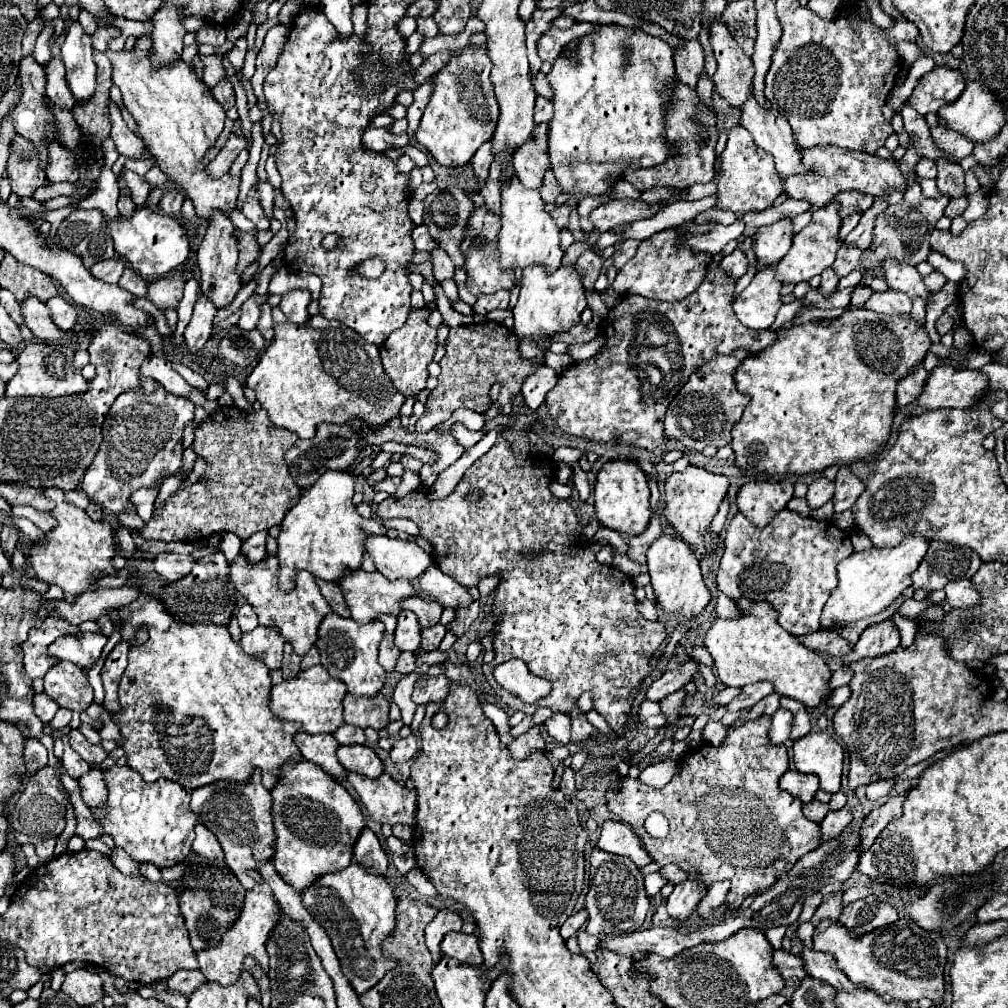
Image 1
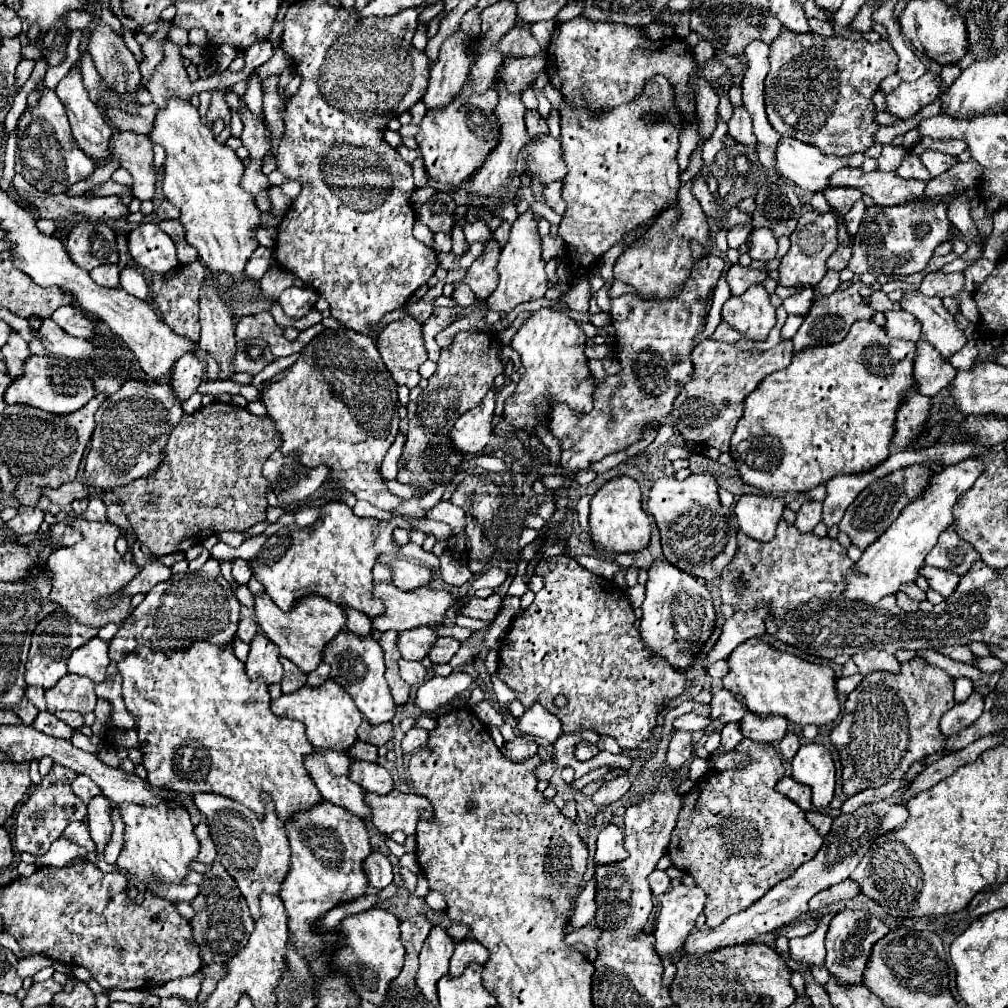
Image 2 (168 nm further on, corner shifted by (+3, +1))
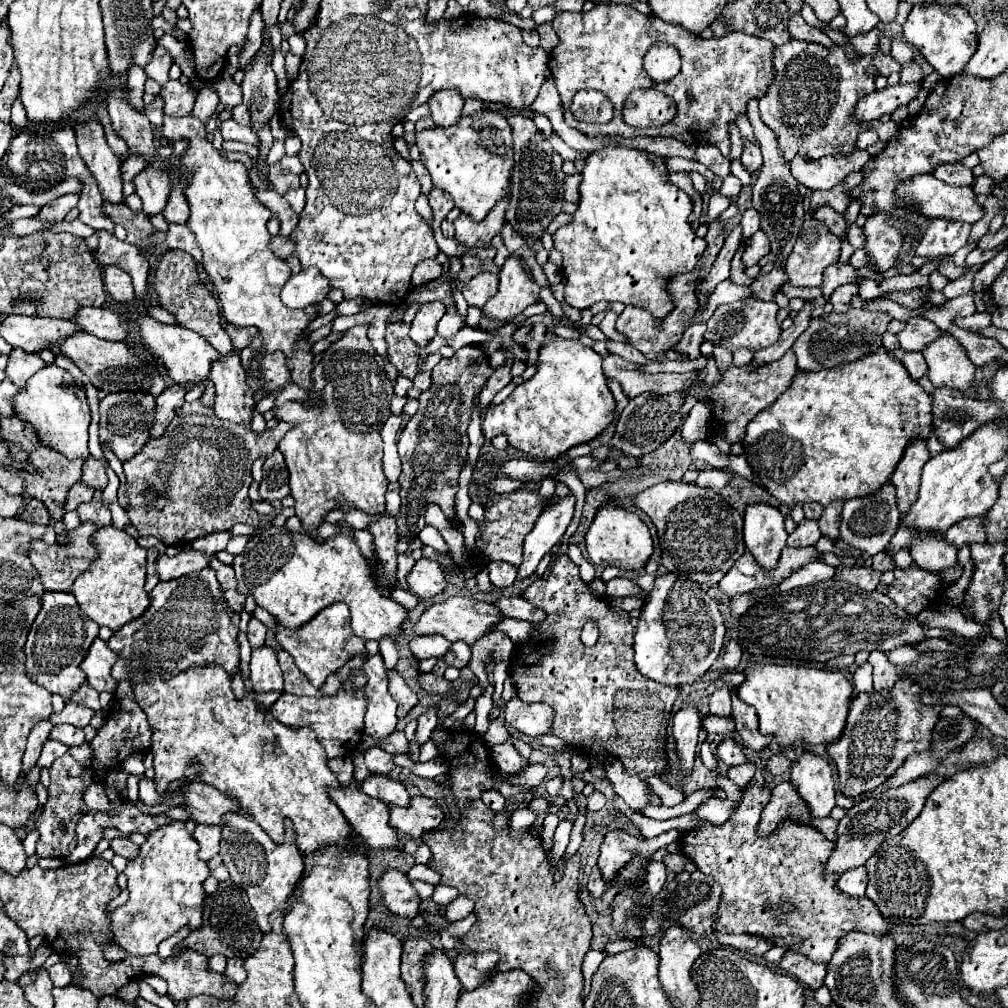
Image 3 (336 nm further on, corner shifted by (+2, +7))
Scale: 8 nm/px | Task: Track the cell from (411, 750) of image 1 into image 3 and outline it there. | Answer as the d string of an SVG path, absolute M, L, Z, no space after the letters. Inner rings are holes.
M431 706L425 714L421 714L417 718L417 722L419 722L419 726L417 726L417 732L415 732L415 742L417 744L425 744L431 738L431 732L435 730L435 726L439 724L437 706Z

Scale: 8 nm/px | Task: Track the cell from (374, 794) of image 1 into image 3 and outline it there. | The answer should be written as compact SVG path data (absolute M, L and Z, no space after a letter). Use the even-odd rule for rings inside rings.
M413 796L409 806L389 806L389 824L393 830L409 834L411 838L419 838L423 830L433 830L443 820L443 810L435 804L435 800L425 796Z

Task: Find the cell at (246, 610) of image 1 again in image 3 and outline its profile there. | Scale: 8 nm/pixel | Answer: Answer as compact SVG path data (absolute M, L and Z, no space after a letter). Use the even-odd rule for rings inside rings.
M251 618L251 620L249 620L247 638L249 638L251 648L257 648L257 646L261 646L261 644L265 642L265 632L267 632L267 628L263 626L261 620L257 620L257 618Z

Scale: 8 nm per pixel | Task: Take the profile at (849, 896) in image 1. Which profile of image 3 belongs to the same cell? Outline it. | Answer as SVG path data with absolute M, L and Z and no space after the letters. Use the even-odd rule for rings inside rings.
M787 950L783 960L781 960L781 970L795 976L801 984L807 984L813 990L823 986L825 968L827 968L827 964L813 962L807 956L803 956L799 952L793 952L793 950Z

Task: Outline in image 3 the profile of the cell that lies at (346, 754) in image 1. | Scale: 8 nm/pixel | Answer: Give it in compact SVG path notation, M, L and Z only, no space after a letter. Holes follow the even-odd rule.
M371 774L367 780L361 782L361 790L373 798L379 798L381 802L391 802L391 804L407 804L409 792L399 780L393 780L383 774Z

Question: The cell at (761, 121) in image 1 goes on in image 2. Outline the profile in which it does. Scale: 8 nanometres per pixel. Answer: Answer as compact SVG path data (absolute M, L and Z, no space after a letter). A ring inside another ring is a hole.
M782 138L776 150L778 172L808 192L822 192L830 176L840 168L858 168L864 162L864 154L850 154L850 158L824 156L818 148L794 138Z

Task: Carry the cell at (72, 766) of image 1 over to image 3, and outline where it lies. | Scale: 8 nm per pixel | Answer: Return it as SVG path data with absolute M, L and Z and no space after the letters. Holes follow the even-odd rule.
M99 782L89 784L85 794L83 794L83 798L85 798L85 804L89 806L89 810L93 810L93 812L109 810L109 798L105 794L105 788Z

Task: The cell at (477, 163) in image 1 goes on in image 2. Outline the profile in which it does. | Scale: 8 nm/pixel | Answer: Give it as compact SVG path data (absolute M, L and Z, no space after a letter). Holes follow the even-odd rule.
M456 223L453 226L452 232L452 250L451 252L456 256L462 256L468 250L468 244L464 236L464 228L462 224Z

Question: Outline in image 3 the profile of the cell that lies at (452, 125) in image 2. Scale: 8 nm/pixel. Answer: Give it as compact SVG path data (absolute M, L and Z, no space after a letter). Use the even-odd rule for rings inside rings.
M481 108L469 116L463 114L455 126L435 126L415 132L415 136L421 162L429 170L433 186L447 192L461 212L483 220L499 196L505 196L513 168L513 138L511 126L501 112Z

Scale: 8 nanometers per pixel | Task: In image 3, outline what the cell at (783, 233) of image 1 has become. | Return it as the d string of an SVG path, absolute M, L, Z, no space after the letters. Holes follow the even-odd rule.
M757 230L751 238L747 238L747 248L743 252L743 264L753 266L769 252L771 252L771 244L769 244L767 234L763 230Z

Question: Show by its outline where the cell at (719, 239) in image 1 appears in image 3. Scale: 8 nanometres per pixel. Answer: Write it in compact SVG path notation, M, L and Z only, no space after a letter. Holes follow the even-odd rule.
M747 208L741 214L741 230L743 230L743 238L749 238L759 230L759 214L753 208Z

